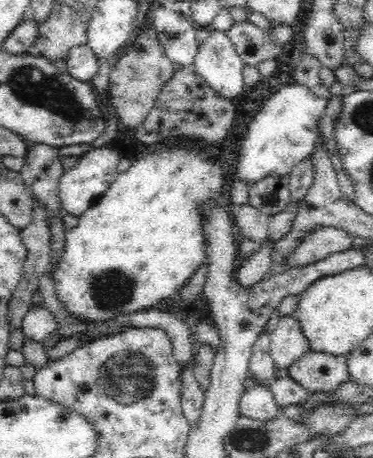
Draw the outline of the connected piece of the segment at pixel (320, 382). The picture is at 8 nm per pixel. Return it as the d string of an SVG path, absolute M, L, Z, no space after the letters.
M308 351L287 368L287 377L310 392L331 391L346 377L346 357Z

